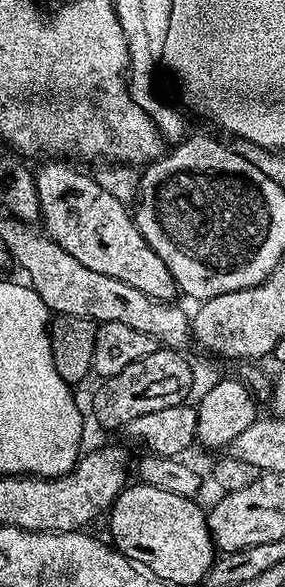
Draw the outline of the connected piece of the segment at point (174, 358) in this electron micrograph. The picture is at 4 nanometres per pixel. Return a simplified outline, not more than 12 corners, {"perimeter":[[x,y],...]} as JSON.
{"perimeter":[[158,347],[100,382],[93,417],[120,430],[193,385],[184,352]]}

